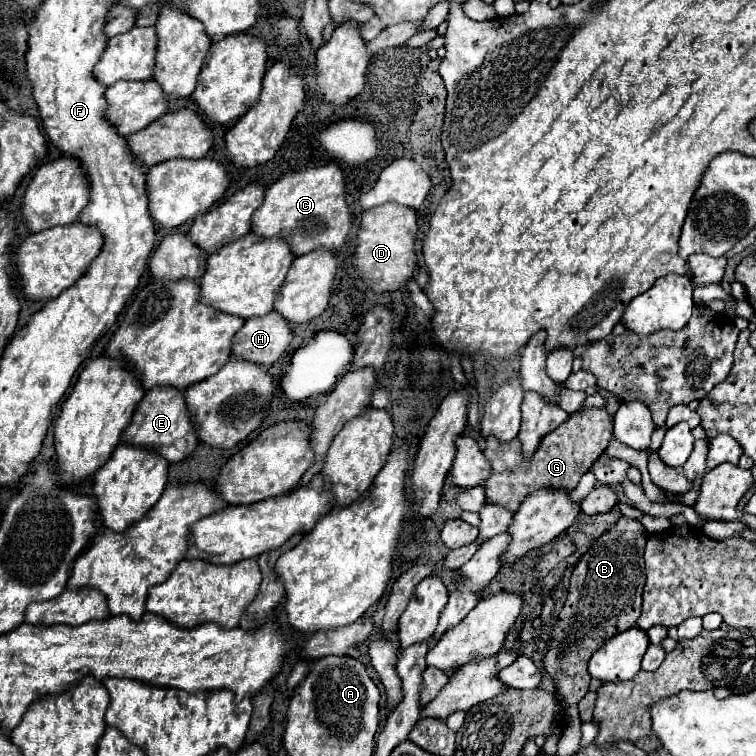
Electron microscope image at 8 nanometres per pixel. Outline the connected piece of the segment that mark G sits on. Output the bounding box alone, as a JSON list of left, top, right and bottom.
[484,408,612,512]

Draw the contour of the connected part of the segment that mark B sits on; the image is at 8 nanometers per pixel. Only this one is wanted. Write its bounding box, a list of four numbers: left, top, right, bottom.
[544,518,646,706]

